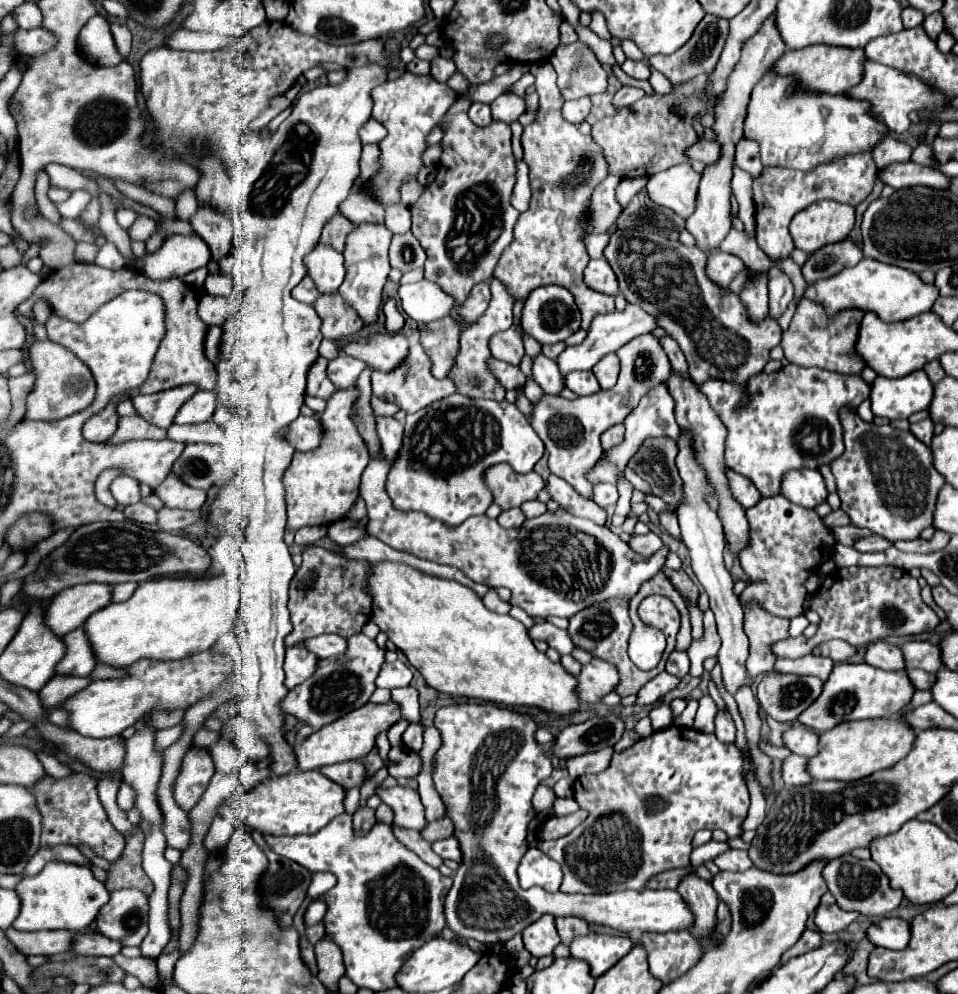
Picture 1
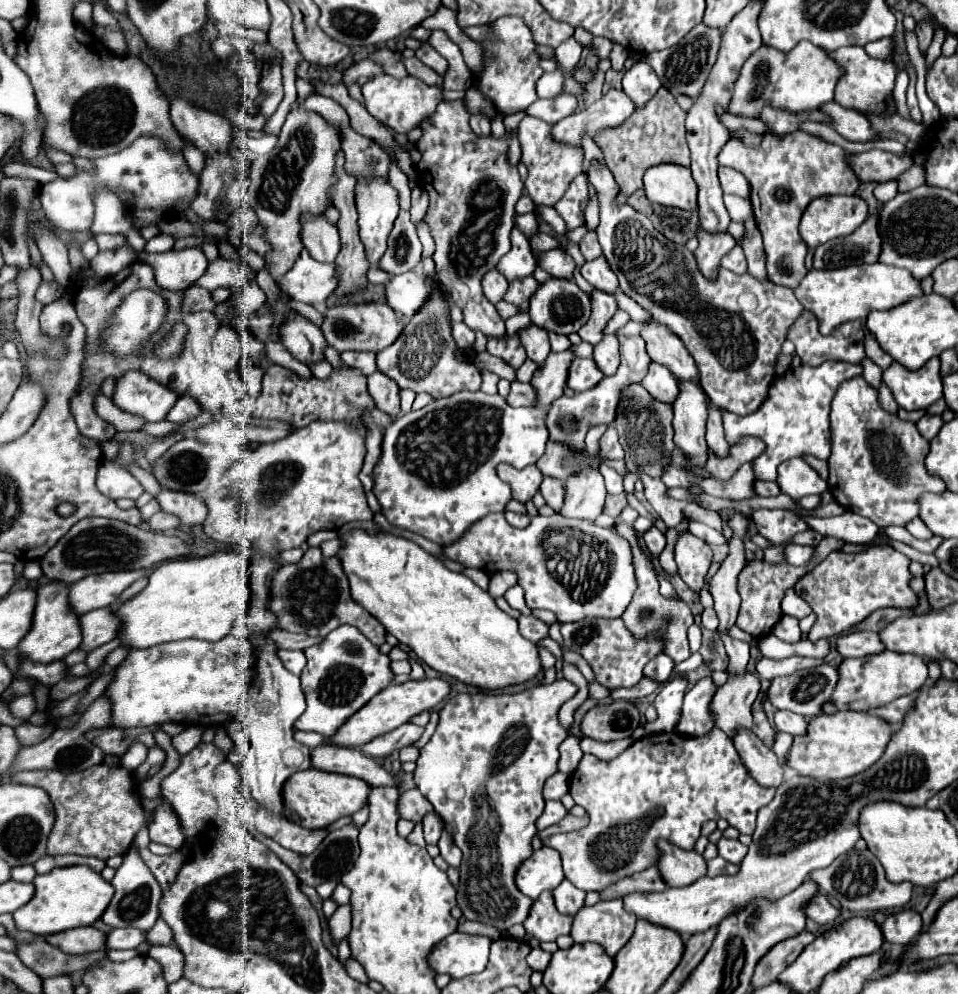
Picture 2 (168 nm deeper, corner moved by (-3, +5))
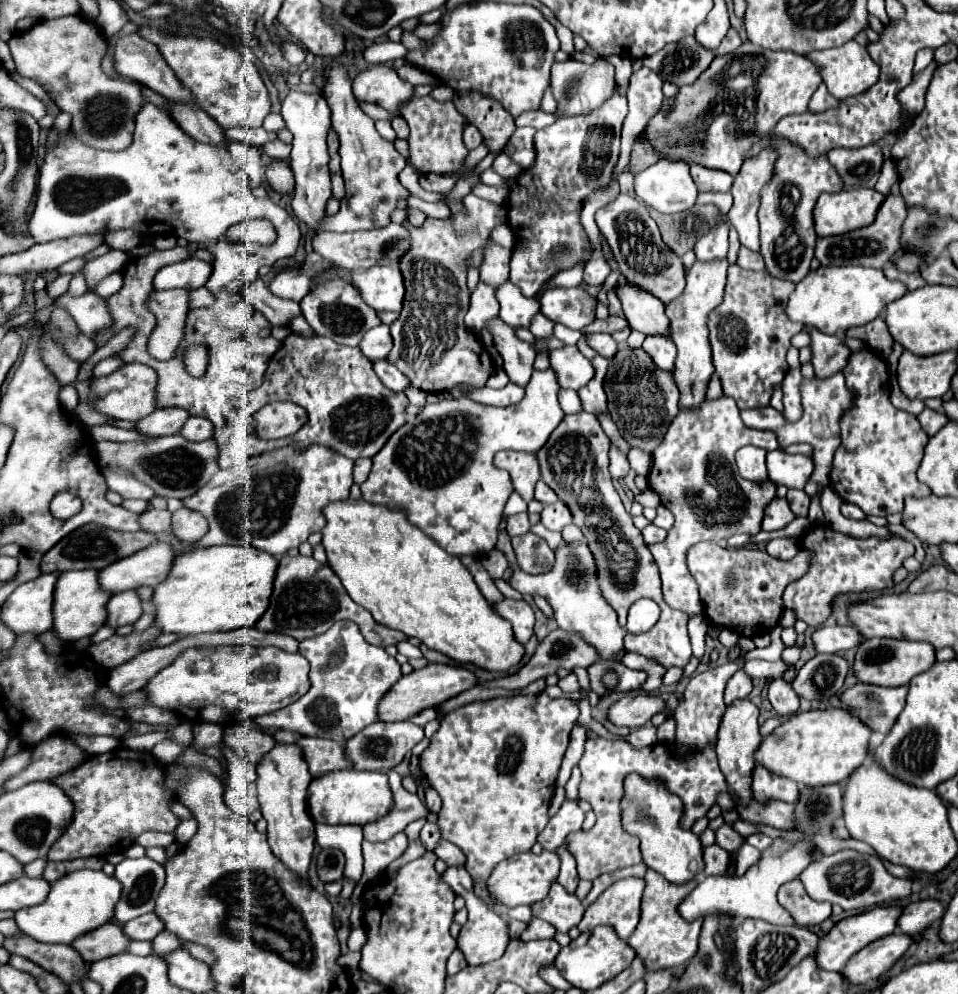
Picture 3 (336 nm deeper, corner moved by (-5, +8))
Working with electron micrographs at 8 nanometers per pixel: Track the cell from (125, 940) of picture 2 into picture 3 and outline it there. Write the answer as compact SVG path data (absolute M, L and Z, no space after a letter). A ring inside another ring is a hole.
M154 913L140 915L140 917L136 917L136 919L122 925L124 935L128 939L134 939L134 941L152 941L162 929L164 927L162 927L160 919Z

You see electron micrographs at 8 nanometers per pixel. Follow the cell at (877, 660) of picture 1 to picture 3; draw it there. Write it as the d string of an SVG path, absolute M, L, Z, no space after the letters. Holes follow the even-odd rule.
M820 627L812 633L812 641L818 653L840 653L860 645L862 635L856 627Z

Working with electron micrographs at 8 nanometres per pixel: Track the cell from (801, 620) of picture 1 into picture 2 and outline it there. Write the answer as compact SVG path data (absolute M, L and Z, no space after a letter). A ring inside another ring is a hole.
M782 616L780 622L774 626L772 634L778 636L780 640L784 640L784 642L798 642L800 636L802 636L802 632L798 628L798 620L790 618L790 616Z

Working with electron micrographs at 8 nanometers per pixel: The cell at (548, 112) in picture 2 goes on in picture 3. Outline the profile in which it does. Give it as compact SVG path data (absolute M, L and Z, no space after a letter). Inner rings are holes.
M536 109L536 111L526 111L522 113L520 117L516 117L516 127L534 127L534 129L542 129L542 127L548 127L556 121L556 115L554 113L546 113L542 109Z

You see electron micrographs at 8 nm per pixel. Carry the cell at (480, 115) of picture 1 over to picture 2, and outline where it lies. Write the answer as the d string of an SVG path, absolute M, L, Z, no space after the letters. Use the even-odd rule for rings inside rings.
M474 114L470 118L470 128L474 130L474 134L486 136L486 134L490 134L490 120L484 114Z

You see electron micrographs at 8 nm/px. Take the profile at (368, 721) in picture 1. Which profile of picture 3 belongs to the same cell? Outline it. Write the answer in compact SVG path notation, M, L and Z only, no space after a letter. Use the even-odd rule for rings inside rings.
M430 663L430 665L422 667L422 669L412 671L410 675L402 675L398 679L398 683L380 699L380 705L376 709L378 711L378 721L388 721L388 723L406 721L406 719L414 717L416 713L420 713L422 709L436 707L438 703L442 703L446 699L452 699L458 693L474 687L474 683L476 683L476 677L470 671L462 669L462 667Z

